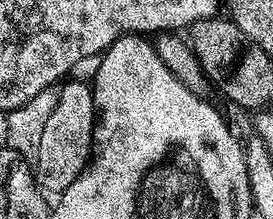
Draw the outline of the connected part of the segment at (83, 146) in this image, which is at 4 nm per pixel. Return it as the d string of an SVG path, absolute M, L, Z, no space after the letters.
M75 78L65 81L59 87L58 106L50 114L46 127L42 130L41 145L34 158L38 175L37 184L45 192L58 196L74 184L85 171L91 159L93 130L95 128L95 108L91 85Z

